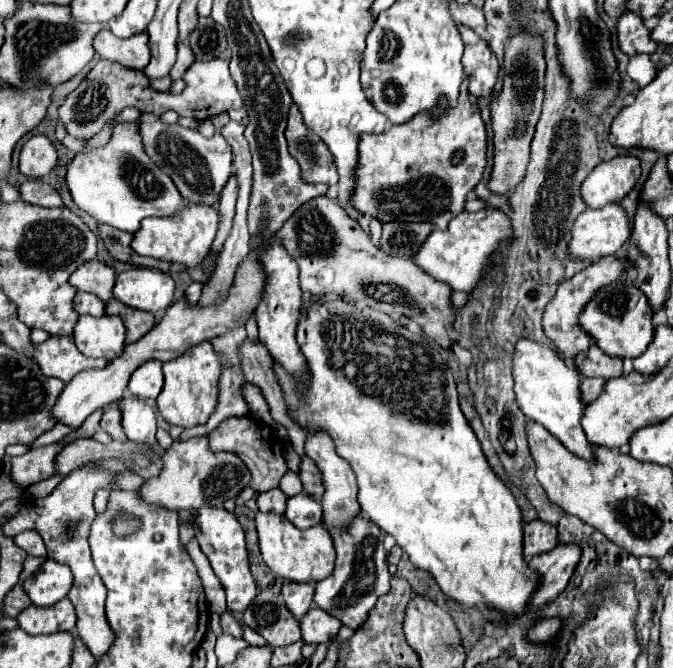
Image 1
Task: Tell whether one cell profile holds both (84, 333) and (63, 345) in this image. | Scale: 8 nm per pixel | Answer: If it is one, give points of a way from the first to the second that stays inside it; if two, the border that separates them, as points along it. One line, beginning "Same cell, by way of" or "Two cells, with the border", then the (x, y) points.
Two cells, with the border (72, 336), (79, 352), (82, 352), (89, 358), (104, 358), (108, 362)

